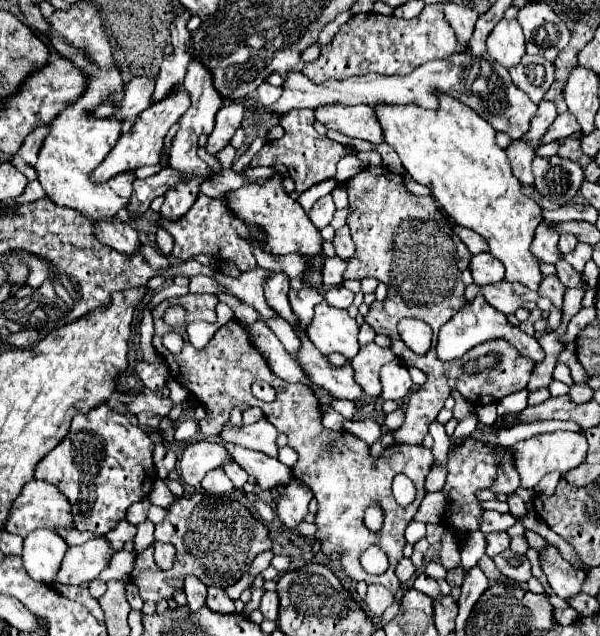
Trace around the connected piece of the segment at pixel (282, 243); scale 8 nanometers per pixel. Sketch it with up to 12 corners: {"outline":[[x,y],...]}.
{"outline":[[245,184],[231,210],[271,256],[305,256],[301,280],[323,288],[319,230],[281,188]]}

